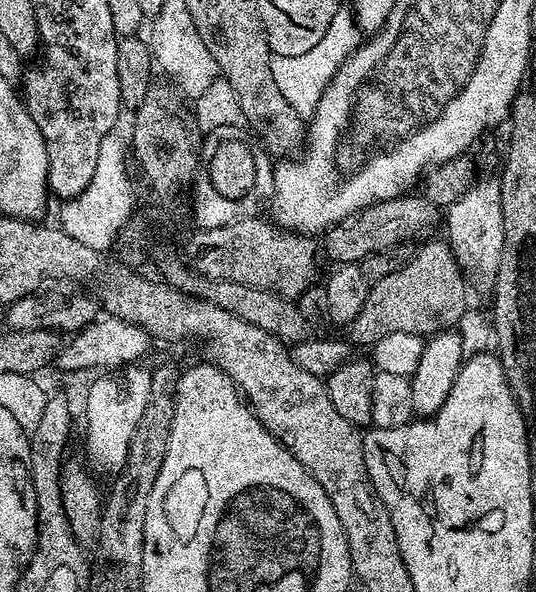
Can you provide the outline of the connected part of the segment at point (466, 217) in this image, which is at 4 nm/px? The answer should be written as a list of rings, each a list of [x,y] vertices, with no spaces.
[[[477,177],[459,199],[447,207],[443,219],[449,226],[447,242],[468,282],[485,293],[492,292],[495,277],[499,273],[499,261],[503,257],[503,205],[501,204],[501,180]]]

